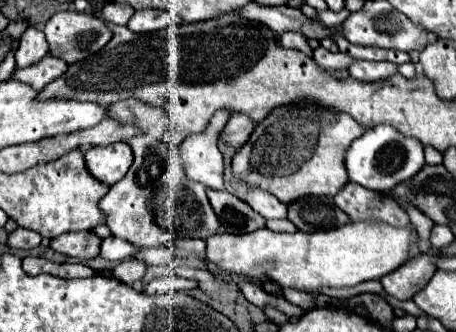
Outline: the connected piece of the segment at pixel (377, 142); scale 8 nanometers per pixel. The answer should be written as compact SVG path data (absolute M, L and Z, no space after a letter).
M376 125L374 129L368 129L346 151L346 169L350 181L376 191L394 189L396 185L414 177L422 167L424 167L422 143L416 141L414 137L402 135L392 125Z

